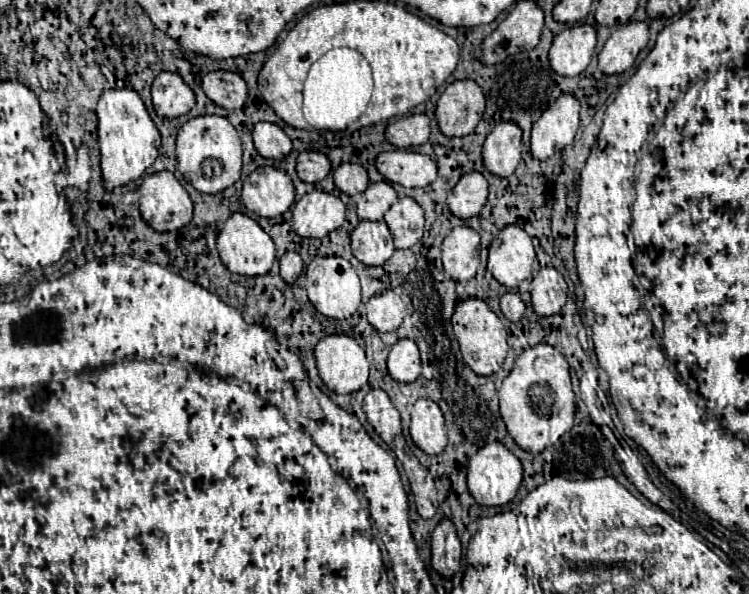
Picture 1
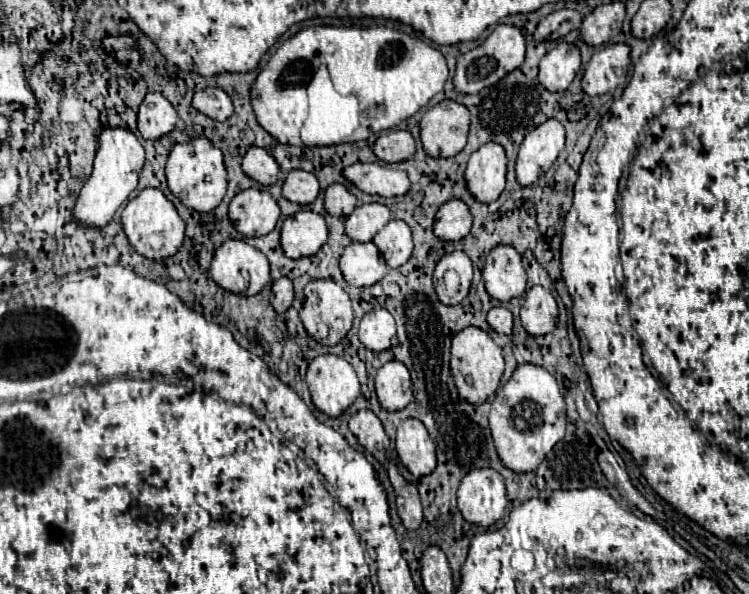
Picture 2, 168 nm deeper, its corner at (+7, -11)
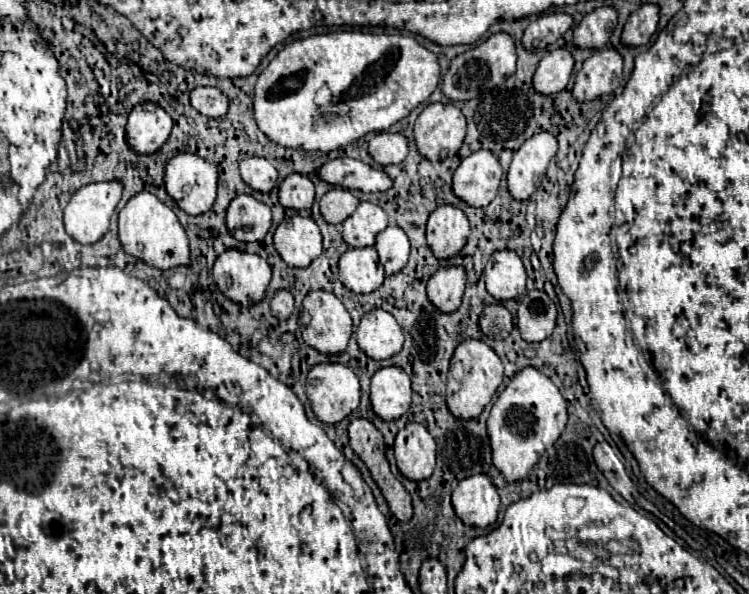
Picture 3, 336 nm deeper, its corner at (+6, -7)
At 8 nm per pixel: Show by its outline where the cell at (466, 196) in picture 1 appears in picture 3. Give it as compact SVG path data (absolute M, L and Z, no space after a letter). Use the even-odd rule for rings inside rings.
M455 206L437 208L427 220L427 244L435 258L447 260L461 252L469 236L467 216Z

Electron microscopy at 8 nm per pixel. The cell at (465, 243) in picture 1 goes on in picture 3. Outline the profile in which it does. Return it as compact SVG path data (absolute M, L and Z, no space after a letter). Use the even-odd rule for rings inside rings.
M441 268L427 282L427 296L439 312L455 312L461 304L465 290L463 268Z

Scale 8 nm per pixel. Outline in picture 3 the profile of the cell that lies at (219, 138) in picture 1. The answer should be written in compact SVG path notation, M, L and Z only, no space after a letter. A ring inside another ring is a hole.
M181 152L167 164L165 190L185 214L205 214L217 196L217 170L207 160Z

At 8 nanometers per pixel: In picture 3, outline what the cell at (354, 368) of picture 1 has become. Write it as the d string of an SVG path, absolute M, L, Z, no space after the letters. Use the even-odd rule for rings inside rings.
M317 364L307 374L305 394L307 394L311 410L319 422L337 424L359 406L361 390L359 390L359 380L351 368L347 368L343 364Z

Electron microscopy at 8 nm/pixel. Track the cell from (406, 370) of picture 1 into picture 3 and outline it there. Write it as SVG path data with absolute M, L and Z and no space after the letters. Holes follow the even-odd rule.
M387 366L371 378L371 408L381 420L401 418L411 404L411 380L401 368Z

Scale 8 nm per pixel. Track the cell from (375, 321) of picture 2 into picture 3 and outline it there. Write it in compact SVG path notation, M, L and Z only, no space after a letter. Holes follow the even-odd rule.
M377 308L361 318L357 328L357 342L369 358L387 360L401 350L403 330L389 312Z

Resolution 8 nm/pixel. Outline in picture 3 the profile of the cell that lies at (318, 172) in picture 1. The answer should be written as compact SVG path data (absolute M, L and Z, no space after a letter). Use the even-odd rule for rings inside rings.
M297 172L289 174L279 184L279 202L285 208L305 210L305 208L311 208L313 200L315 200L313 182L303 174L297 174Z

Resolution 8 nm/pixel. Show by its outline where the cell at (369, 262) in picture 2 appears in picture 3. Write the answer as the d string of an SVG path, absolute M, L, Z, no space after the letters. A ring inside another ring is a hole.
M349 248L339 260L339 280L355 294L369 294L383 284L385 270L381 268L377 250Z

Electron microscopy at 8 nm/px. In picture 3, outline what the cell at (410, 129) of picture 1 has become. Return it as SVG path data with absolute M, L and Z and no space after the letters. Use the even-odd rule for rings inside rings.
M379 132L369 142L369 154L381 166L399 164L407 156L407 140L403 134Z

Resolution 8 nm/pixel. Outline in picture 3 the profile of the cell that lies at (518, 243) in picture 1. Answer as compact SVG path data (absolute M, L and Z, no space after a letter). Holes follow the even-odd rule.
M497 250L485 268L487 292L497 300L511 300L523 296L525 280L527 274L523 262L513 250Z

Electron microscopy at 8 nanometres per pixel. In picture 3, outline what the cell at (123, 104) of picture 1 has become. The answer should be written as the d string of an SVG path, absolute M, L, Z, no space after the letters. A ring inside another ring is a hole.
M95 182L79 188L65 208L67 234L79 244L95 244L109 230L109 218L115 212L117 202L121 200L121 190L123 188L119 182Z

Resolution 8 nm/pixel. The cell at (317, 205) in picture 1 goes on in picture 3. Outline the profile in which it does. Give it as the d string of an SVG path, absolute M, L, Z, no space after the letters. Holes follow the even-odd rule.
M293 216L275 230L275 250L287 266L307 268L321 254L321 232L313 218Z

